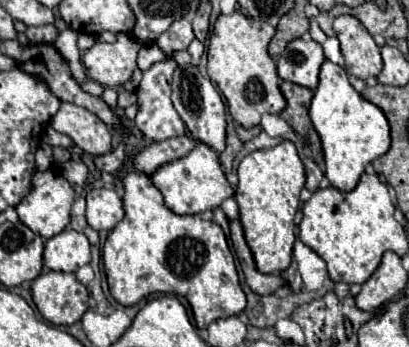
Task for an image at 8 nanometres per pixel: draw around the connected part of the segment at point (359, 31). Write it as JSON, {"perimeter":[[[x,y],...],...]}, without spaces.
{"perimeter":[[[337,16],[333,22],[333,30],[341,42],[347,74],[369,78],[381,72],[383,60],[379,54],[379,46],[355,16]]]}

